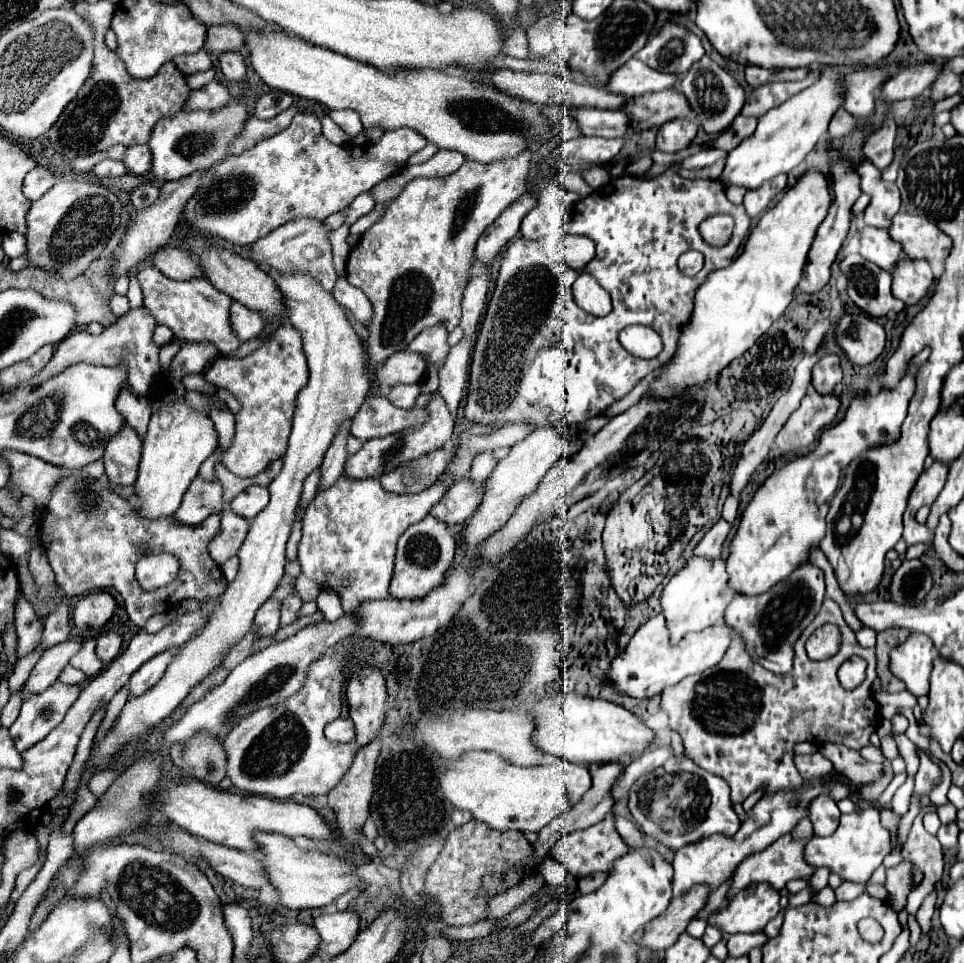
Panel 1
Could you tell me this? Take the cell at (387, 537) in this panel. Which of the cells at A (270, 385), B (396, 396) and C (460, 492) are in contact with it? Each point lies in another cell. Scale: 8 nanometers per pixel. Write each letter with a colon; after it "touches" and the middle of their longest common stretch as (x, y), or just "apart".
A: apart
B: apart
C: touches (442, 497)

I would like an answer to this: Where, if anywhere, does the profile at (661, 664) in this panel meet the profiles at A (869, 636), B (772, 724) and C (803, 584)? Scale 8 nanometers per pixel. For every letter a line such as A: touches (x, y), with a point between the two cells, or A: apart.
A: apart
B: touches (702, 671)
C: touches (728, 626)

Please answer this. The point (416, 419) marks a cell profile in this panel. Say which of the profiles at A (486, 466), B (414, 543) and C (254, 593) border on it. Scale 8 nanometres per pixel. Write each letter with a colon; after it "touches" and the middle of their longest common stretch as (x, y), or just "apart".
A: apart
B: apart
C: touches (359, 408)

